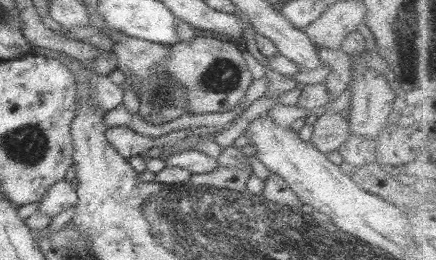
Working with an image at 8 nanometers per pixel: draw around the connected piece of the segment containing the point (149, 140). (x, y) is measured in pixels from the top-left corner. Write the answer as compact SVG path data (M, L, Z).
M124 126L108 128L106 131L106 138L112 148L127 159L131 156L144 156L152 147L174 144L187 137L188 131L184 129L171 131L158 138L140 135Z

